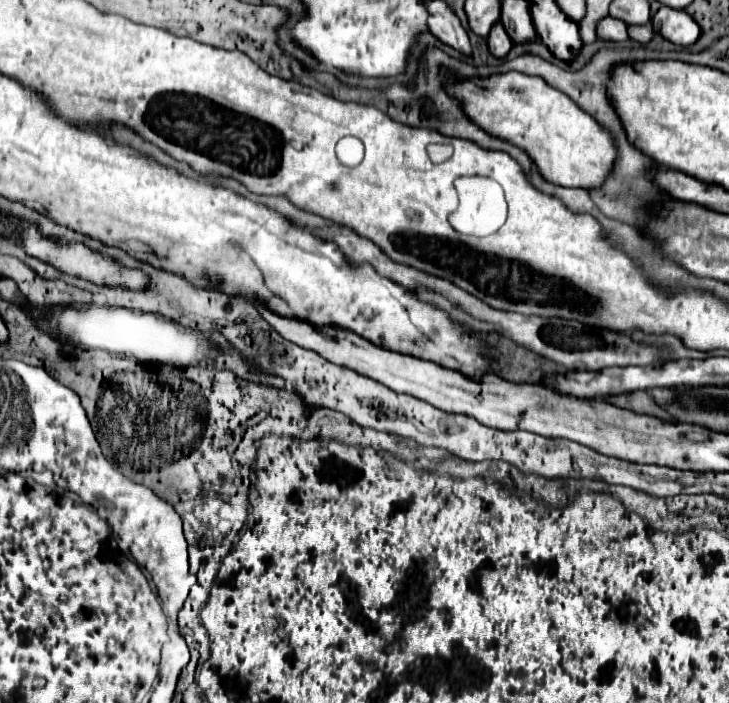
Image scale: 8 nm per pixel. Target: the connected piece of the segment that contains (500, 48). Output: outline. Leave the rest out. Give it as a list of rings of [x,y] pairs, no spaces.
[[[502,23],[494,25],[494,29],[490,31],[488,49],[492,55],[508,55],[508,51],[512,49],[512,41],[510,41],[508,33],[502,29]]]

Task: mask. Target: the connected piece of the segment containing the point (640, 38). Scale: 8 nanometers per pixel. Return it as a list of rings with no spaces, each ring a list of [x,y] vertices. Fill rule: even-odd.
[[[632,25],[632,27],[628,27],[628,33],[630,33],[630,39],[638,41],[640,45],[646,45],[654,35],[652,25]]]

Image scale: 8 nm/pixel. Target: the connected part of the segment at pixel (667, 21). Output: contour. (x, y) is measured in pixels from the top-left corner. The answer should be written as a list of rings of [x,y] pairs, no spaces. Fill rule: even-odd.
[[[660,7],[652,17],[652,25],[664,39],[682,47],[694,45],[700,37],[698,23],[686,11],[676,11],[672,7]]]

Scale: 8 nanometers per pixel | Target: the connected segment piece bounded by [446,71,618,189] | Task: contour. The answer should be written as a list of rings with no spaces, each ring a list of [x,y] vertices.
[[[518,71],[492,75],[478,85],[476,79],[454,81],[452,77],[446,77],[446,91],[458,97],[464,111],[486,131],[524,147],[548,181],[562,187],[596,189],[612,177],[614,163],[618,161],[614,133],[544,79]]]

